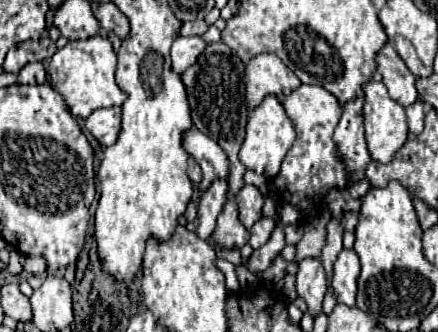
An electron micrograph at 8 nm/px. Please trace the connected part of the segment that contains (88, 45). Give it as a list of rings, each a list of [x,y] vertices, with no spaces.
[[[99,33],[89,39],[69,41],[63,49],[59,49],[53,55],[47,73],[51,85],[65,99],[71,115],[85,119],[95,109],[123,105],[123,101],[127,99],[127,93],[115,83],[115,65],[117,65],[117,55],[111,47],[111,41],[107,39],[107,35]]]

